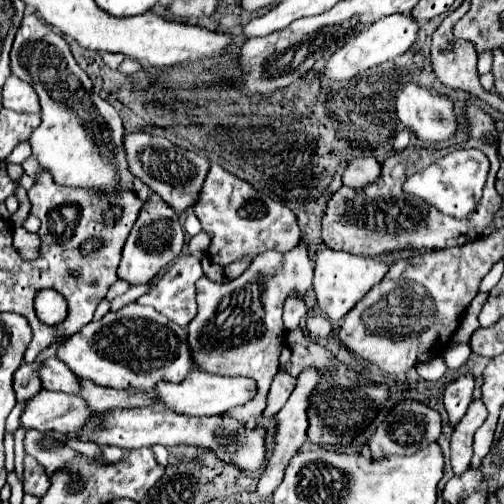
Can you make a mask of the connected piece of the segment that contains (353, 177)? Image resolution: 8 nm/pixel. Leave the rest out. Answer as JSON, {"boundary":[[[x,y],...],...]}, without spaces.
{"boundary":[[[360,157],[348,165],[342,181],[344,181],[344,185],[348,185],[352,189],[364,189],[378,181],[380,171],[382,169],[380,169],[380,163],[376,161],[376,157]]]}

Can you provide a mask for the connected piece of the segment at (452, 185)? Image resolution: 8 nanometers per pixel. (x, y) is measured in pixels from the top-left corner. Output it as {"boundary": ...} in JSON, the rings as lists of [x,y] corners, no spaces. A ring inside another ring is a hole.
{"boundary":[[[456,149],[414,173],[406,179],[404,191],[416,197],[422,197],[428,205],[436,207],[440,213],[454,219],[470,219],[472,211],[476,211],[478,201],[482,199],[482,187],[486,183],[490,169],[488,158],[478,149]]]}

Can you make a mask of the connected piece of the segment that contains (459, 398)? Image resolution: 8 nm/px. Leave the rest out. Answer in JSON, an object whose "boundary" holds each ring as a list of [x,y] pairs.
{"boundary":[[[462,375],[458,381],[450,383],[444,391],[444,409],[448,413],[450,419],[450,427],[454,429],[458,425],[458,421],[464,417],[466,407],[472,401],[472,387],[474,387],[474,379],[470,375]]]}

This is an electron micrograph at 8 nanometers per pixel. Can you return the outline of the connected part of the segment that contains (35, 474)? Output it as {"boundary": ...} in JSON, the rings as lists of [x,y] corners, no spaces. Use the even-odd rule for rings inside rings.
{"boundary":[[[24,457],[24,493],[30,493],[34,497],[44,497],[44,493],[50,487],[50,479],[46,475],[46,469],[32,457]]]}

